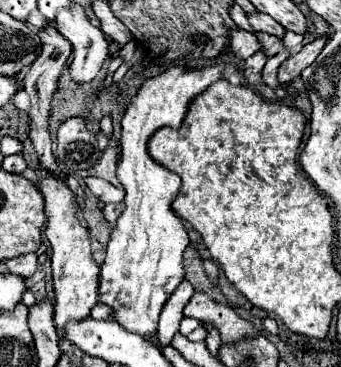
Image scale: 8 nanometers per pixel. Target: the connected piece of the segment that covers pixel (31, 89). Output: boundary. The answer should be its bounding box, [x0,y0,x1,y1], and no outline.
[25,26,71,176]

